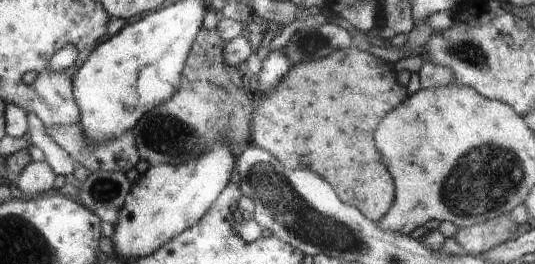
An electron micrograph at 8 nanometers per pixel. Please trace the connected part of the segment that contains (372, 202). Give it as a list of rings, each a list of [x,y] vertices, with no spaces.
[[[354,49],[334,51],[332,55],[318,59],[314,63],[296,65],[274,89],[256,94],[252,143],[269,151],[285,168],[292,170],[306,167],[318,173],[330,183],[330,187],[338,193],[344,204],[360,207],[368,220],[380,222],[387,216],[388,209],[394,201],[394,183],[374,147],[374,131],[380,119],[390,109],[404,103],[408,97],[404,86],[396,81],[396,73],[395,67],[378,59],[378,55],[368,55]]]

